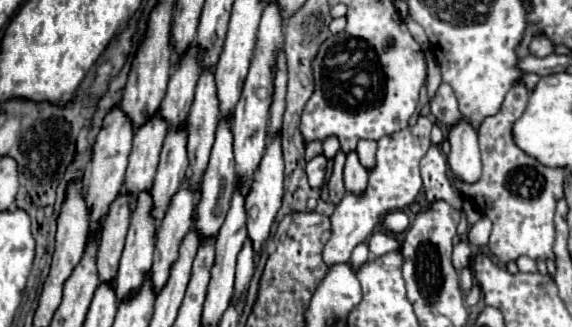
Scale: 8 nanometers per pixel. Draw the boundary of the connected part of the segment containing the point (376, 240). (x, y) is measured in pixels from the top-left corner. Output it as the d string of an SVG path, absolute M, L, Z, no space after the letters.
M380 230L380 232L374 232L374 234L370 236L368 246L370 246L370 252L372 252L374 256L382 256L382 254L386 254L386 252L398 250L398 248L402 246L402 242L400 242L394 234Z

